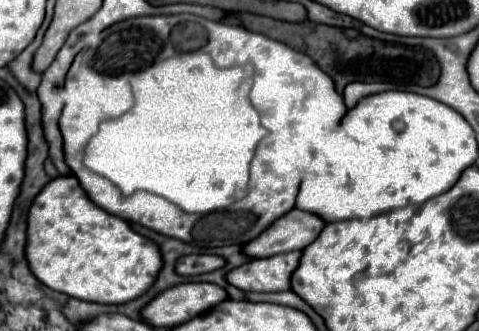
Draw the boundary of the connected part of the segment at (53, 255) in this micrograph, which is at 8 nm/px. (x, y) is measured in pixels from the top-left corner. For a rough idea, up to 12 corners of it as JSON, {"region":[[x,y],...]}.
{"region":[[76,177],[34,197],[26,259],[74,299],[128,303],[162,267],[156,243]]}

